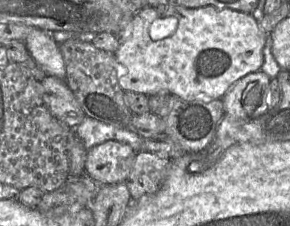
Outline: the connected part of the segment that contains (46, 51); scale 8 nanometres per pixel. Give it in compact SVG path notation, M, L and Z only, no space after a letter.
M32 28L24 41L31 57L48 76L66 78L66 68L59 44L42 29Z

